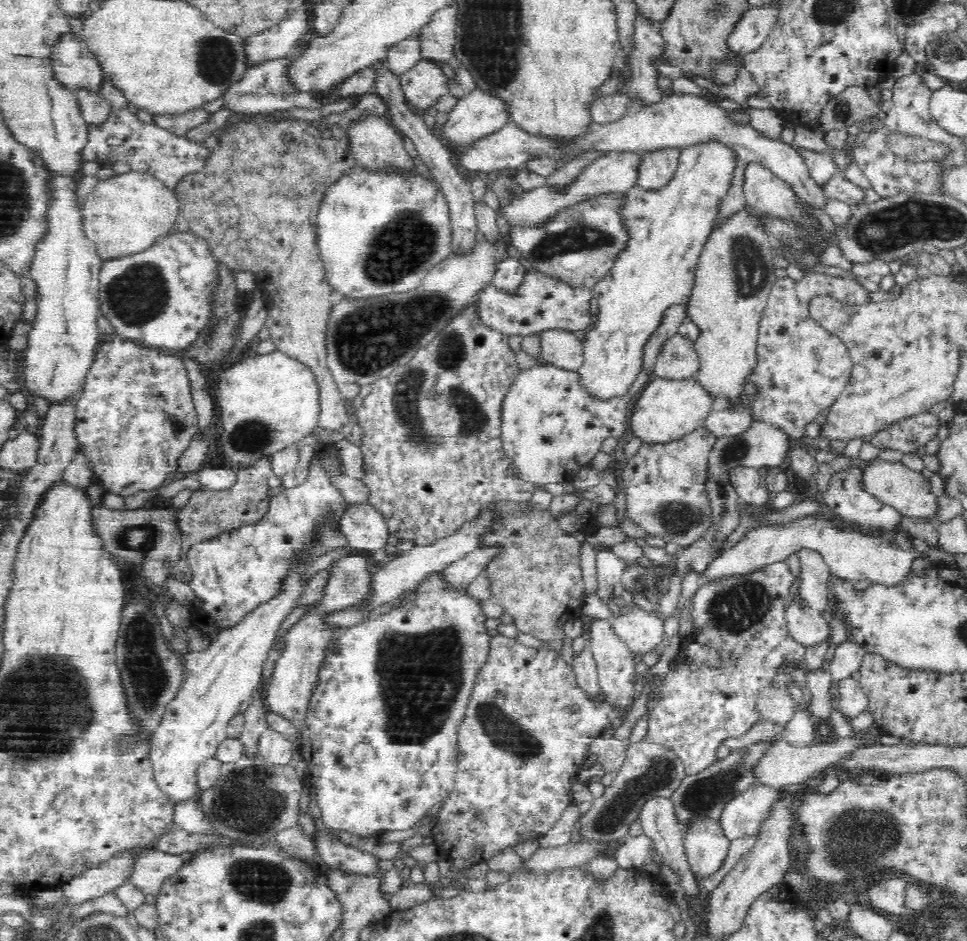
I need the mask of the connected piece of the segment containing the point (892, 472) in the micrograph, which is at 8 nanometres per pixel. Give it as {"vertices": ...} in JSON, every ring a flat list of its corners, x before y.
{"vertices":[[881,459,872,460,862,471,866,491,877,496,882,503,892,505,903,515,937,522,938,514,942,512,940,499,930,492,930,482,922,473,909,469,902,463,892,464]]}

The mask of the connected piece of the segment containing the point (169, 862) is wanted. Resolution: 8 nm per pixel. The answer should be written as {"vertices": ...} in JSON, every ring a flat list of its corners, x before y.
{"vertices":[[158,848,146,849,136,860,128,882,140,889,148,900,153,900,162,890,166,878,178,874,184,863,180,855,168,854]]}

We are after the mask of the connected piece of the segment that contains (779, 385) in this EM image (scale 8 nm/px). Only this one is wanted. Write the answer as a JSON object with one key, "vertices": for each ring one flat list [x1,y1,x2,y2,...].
{"vertices":[[805,273,800,280,786,275,777,277,759,323,758,364,746,380,757,388,754,399,748,403,754,421,776,423,792,440,804,437,806,424,815,422,820,410,828,410,849,383,853,370,844,341,811,318,811,298,830,295,840,301,863,305,870,302,868,294,856,280,822,273]]}

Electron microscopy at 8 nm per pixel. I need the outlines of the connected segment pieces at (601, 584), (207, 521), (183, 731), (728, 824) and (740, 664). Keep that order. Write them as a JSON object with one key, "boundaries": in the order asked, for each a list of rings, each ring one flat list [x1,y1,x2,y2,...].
{"boundaries":[[[609,547,596,552,598,589,595,592,602,604,610,604,614,586,621,581,622,573,626,570,626,561,612,554]],[[257,458,251,467,236,469,236,484,226,490,204,489,192,493,180,514,177,514,177,527,181,536,179,552,182,558,178,559,175,564,173,578,189,584,192,575,185,558,192,545,212,540,224,532,230,532,242,526,250,526,263,518,265,512,268,512,271,500,270,492,268,492,268,478,273,474,270,459]],[[324,513,315,522,317,527,311,532,307,547,289,562,285,575,279,580,277,593,265,601,260,601,260,604,244,613,231,627,213,635,204,651,186,652,184,681,168,704,164,717,149,742,153,782,172,804,198,797,198,765,214,757,219,744,228,738,228,723,238,714,241,703,248,701,252,691,260,684,262,666,278,629,292,614,292,610,300,607,300,598,308,586,306,572,310,570,312,562,316,558,328,556,338,548,348,546,340,529,340,520,336,519,334,513]],[[756,782,725,805,721,818,723,833,730,839,760,834,762,824,781,802,781,789]],[[785,560,772,561,760,571,752,572,752,574,746,576,734,576,734,578,726,578,722,582,710,582,710,584,702,583,700,584,700,588,695,592,695,595,691,598,692,615,694,615,696,632,682,639,681,651,676,656,670,672,667,675,654,676,654,680,650,682,652,692,650,692,650,701,647,706,648,710,644,716,649,725,644,740,664,744,664,746,668,747,682,761,685,774,696,774,698,771,705,769,710,763,716,760,716,750,721,745,720,742,724,739,736,738,746,734,754,724,759,722,760,714,755,707,757,698,759,697,759,690,771,686,774,676,780,673,780,668,784,666,786,658,790,656,790,661,792,661,792,658,796,656,796,650,798,650,798,658,804,658,805,647,798,644,790,636,785,617,785,602,794,579,790,571,790,566,788,563,786,564]]]}

